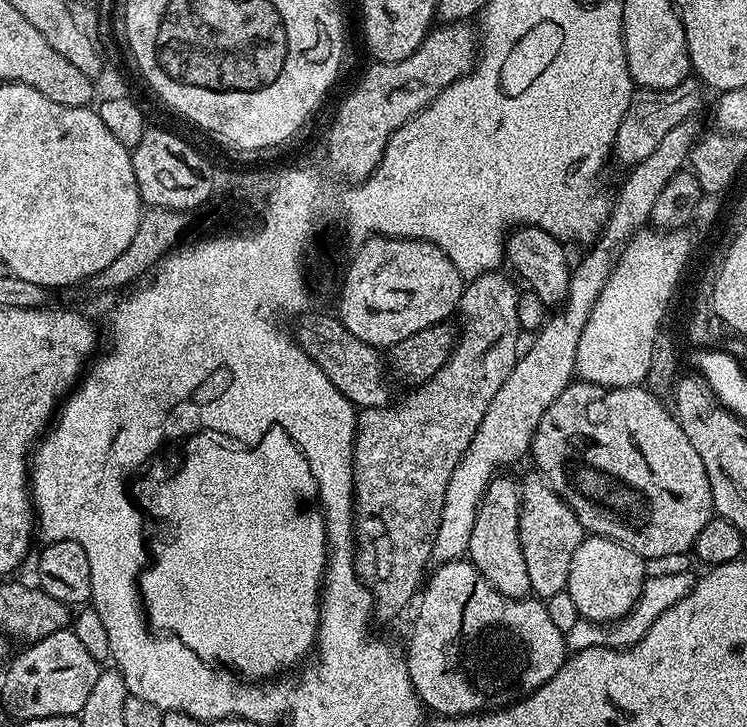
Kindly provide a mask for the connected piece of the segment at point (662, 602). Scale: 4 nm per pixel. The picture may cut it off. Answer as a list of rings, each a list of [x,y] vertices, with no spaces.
[[[692,572],[648,576],[642,586],[642,594],[638,598],[638,602],[622,619],[612,621],[605,628],[595,624],[592,620],[583,618],[574,622],[574,627],[566,634],[567,647],[572,652],[581,652],[587,648],[597,646],[607,645],[610,648],[628,648],[632,644],[636,644],[646,634],[646,630],[650,630],[650,626],[654,626],[654,622],[662,614],[666,614],[666,610],[670,610],[670,606],[674,606],[682,598],[688,596],[688,591],[692,589],[693,583],[694,576]]]

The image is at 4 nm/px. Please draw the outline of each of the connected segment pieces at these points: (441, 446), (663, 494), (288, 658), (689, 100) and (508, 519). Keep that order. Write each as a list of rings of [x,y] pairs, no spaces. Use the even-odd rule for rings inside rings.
[[[500,270],[483,272],[478,278],[465,283],[464,293],[458,305],[459,315],[464,315],[464,332],[462,328],[456,341],[456,347],[453,348],[450,358],[442,366],[442,370],[438,370],[438,374],[434,374],[429,380],[425,380],[422,386],[413,391],[416,393],[409,400],[402,401],[397,408],[389,406],[387,408],[359,409],[356,418],[356,445],[352,451],[352,506],[356,529],[356,574],[368,587],[369,594],[372,595],[374,616],[377,621],[394,619],[411,600],[413,603],[417,599],[422,588],[422,581],[425,579],[424,567],[429,567],[432,559],[434,538],[438,534],[438,522],[442,518],[442,502],[446,502],[446,486],[450,486],[450,474],[454,474],[454,468],[458,466],[460,459],[468,453],[468,447],[482,422],[482,418],[486,418],[486,410],[490,410],[490,402],[494,402],[494,394],[498,394],[502,382],[506,382],[506,378],[510,378],[510,370],[514,370],[516,365],[518,359],[516,347],[520,344],[520,336],[522,337],[522,329],[518,322],[520,292],[502,273],[503,271]]]
[[[573,382],[569,384],[558,398],[554,398],[554,406],[542,414],[542,422],[538,422],[538,430],[532,439],[530,449],[531,459],[536,459],[539,475],[543,476],[558,495],[574,510],[578,522],[583,526],[585,533],[593,536],[605,536],[619,544],[625,544],[633,548],[636,553],[644,557],[645,561],[654,558],[666,558],[666,554],[687,553],[693,547],[702,534],[702,526],[714,518],[712,506],[712,491],[710,490],[710,478],[706,478],[706,466],[702,466],[702,458],[698,458],[698,450],[690,446],[690,438],[682,434],[682,426],[676,421],[671,411],[664,409],[664,404],[652,392],[647,392],[647,387],[634,388],[603,388],[597,384]]]
[[[268,420],[268,424],[274,424],[272,430],[268,434],[260,432],[260,436],[256,436],[256,444],[251,446],[244,446],[244,436],[232,436],[232,432],[224,432],[224,428],[192,428],[192,432],[180,432],[180,436],[164,436],[165,446],[184,447],[184,457],[181,458],[176,473],[173,476],[164,476],[162,469],[149,467],[139,477],[141,480],[137,482],[136,488],[134,484],[135,503],[143,509],[151,523],[152,520],[156,523],[156,533],[153,536],[151,533],[150,536],[150,559],[138,581],[140,603],[149,625],[161,633],[176,636],[206,663],[223,666],[256,682],[260,682],[263,676],[272,676],[275,672],[282,671],[283,668],[294,667],[307,652],[313,651],[316,631],[320,629],[320,593],[324,570],[328,567],[330,547],[324,530],[324,513],[320,510],[316,495],[316,479],[310,470],[310,462],[306,462],[304,451],[295,444],[296,432],[286,430],[284,420]]]
[[[692,78],[683,80],[678,86],[668,88],[664,92],[637,91],[626,114],[622,114],[622,122],[618,126],[614,145],[615,159],[620,159],[625,166],[631,166],[650,158],[650,154],[654,154],[658,142],[666,138],[668,131],[674,130],[678,122],[691,120],[697,115],[696,111],[700,108],[700,91],[701,85]]]
[[[508,474],[493,476],[486,486],[480,509],[474,518],[474,530],[470,533],[466,556],[486,578],[486,582],[494,586],[494,590],[522,600],[532,592],[532,587],[520,541],[520,484],[504,475]]]

